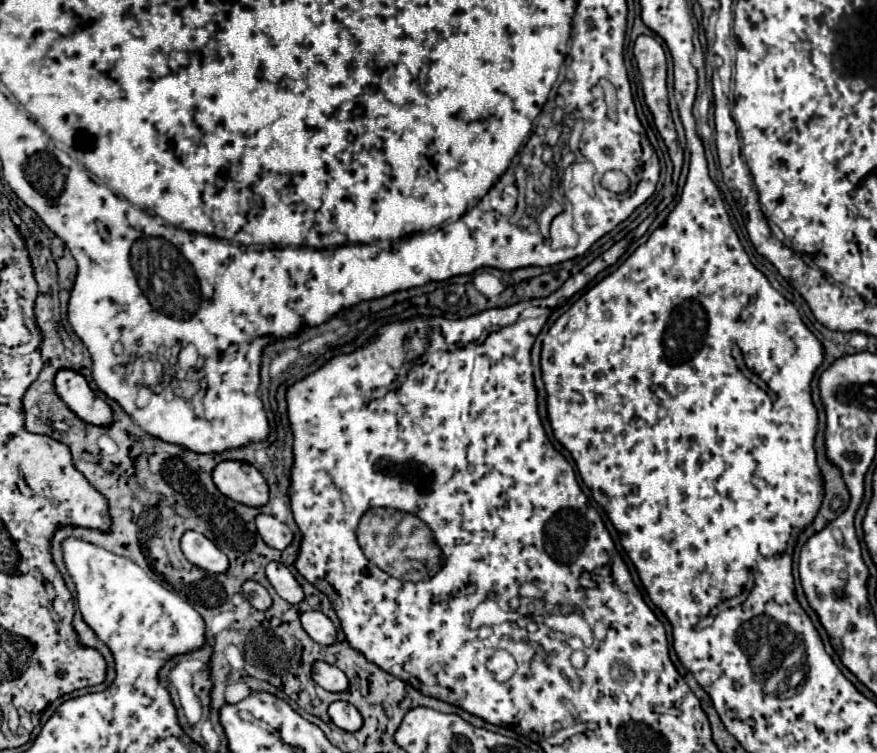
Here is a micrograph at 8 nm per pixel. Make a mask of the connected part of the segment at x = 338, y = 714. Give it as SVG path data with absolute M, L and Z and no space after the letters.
M333 702L329 706L329 716L339 728L343 728L347 732L357 732L363 726L361 712L349 702Z

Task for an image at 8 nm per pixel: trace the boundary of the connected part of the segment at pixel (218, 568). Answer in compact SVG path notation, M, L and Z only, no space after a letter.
M191 530L185 532L181 538L181 550L191 564L195 564L197 568L203 568L207 572L221 574L229 568L227 556L199 532L191 532Z

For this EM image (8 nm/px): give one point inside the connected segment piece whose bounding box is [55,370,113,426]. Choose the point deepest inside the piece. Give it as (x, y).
(71, 386)

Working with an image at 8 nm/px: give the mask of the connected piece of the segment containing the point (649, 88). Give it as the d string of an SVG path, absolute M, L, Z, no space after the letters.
M639 36L635 40L635 60L637 60L637 68L641 74L641 88L643 88L643 96L645 102L653 114L655 126L669 150L671 162L673 162L673 178L679 178L681 166L683 166L683 148L677 142L677 132L671 120L671 110L669 110L668 91L665 88L665 76L667 76L667 62L665 62L665 50L663 46L653 38L653 36Z

